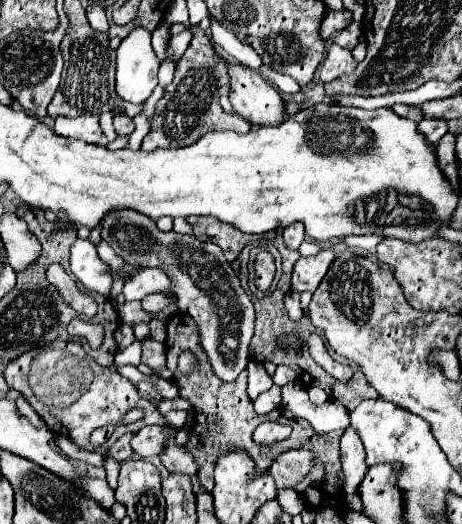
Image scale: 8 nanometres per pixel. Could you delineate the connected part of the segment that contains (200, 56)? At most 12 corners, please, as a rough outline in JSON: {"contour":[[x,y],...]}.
{"contour":[[202,28],[156,104],[142,150],[190,146],[210,130],[248,132],[218,102],[228,62]]}

